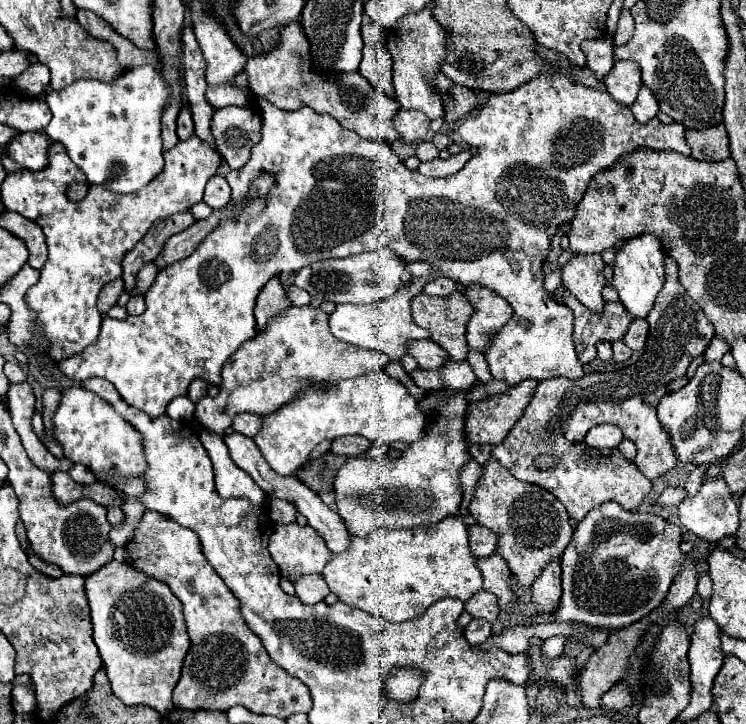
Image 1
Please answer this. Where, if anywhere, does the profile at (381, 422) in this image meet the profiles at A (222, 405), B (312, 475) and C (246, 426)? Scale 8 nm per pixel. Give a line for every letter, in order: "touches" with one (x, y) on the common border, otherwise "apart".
A: touches (318, 383)
B: touches (299, 467)
C: touches (259, 427)

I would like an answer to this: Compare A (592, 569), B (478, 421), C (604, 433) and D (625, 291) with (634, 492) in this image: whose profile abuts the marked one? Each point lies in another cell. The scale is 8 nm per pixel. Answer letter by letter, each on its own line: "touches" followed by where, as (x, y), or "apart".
A: touches (604, 502)
B: touches (521, 415)
C: touches (596, 426)
D: touches (660, 288)

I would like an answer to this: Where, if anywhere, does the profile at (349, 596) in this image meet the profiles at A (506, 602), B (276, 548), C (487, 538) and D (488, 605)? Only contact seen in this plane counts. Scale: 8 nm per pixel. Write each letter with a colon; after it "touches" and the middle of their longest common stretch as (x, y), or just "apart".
A: touches (479, 572)
B: touches (325, 563)
C: touches (468, 543)
D: touches (473, 595)

